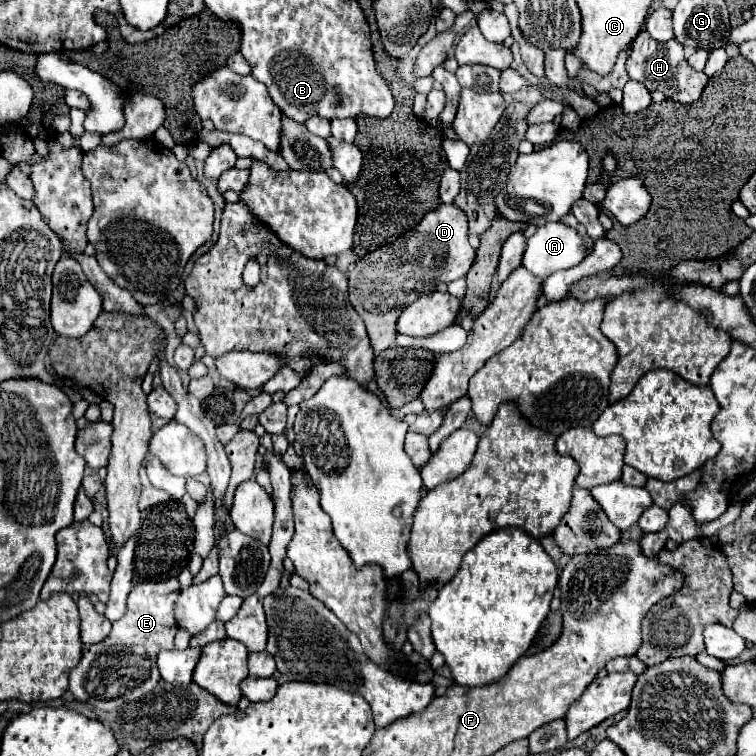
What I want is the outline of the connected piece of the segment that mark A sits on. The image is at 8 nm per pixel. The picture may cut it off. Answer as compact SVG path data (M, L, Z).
M560 220L546 222L526 240L524 266L540 278L548 278L556 270L572 268L584 258L584 238L572 226Z

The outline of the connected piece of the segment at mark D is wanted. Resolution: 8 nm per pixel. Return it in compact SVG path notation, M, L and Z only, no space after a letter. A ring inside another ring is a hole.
M438 204L438 210L426 212L420 224L398 238L398 242L382 246L382 250L370 250L356 260L356 268L348 274L348 294L350 304L366 324L374 354L394 344L398 336L398 314L402 314L410 302L432 292L440 280L452 282L468 274L476 252L468 244L466 228L466 216L460 208L454 204Z

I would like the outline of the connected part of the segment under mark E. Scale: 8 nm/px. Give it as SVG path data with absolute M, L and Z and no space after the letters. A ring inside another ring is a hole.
M166 578L158 582L140 582L132 586L128 594L126 614L112 622L112 632L92 646L84 646L84 656L80 664L70 672L68 690L74 698L94 710L116 710L142 694L148 694L158 682L156 656L164 648L174 648L174 634L178 630L174 620L174 604L180 594L178 578ZM134 650L144 650L144 666L138 666ZM142 672L146 674L142 676Z

